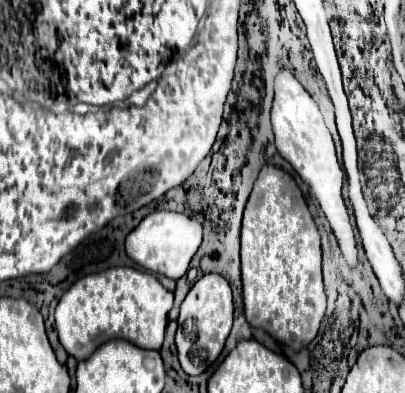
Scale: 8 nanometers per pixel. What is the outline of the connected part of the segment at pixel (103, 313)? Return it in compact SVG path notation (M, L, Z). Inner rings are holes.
M111 267L81 277L65 291L55 309L55 329L65 351L77 361L89 359L97 347L115 337L131 341L141 349L161 349L171 307L173 293L155 275L133 267Z

